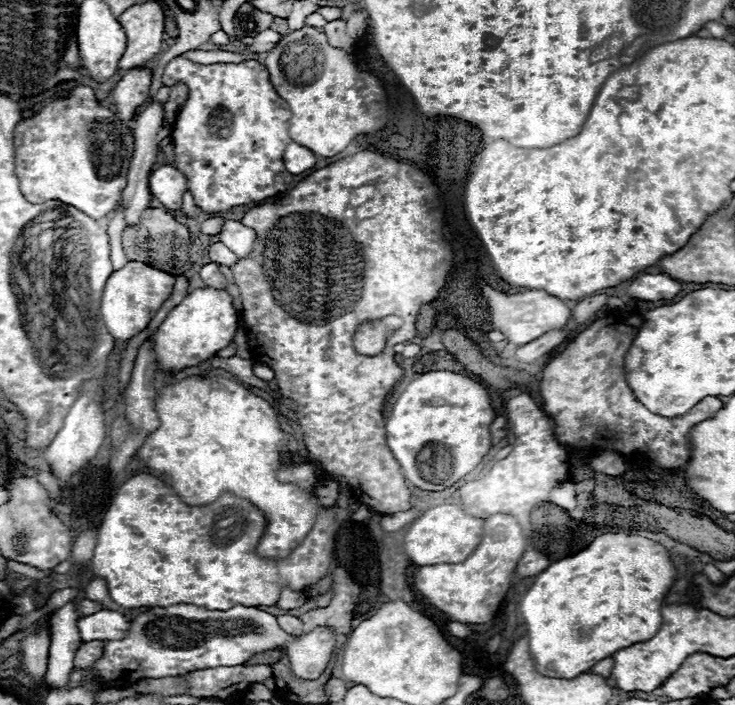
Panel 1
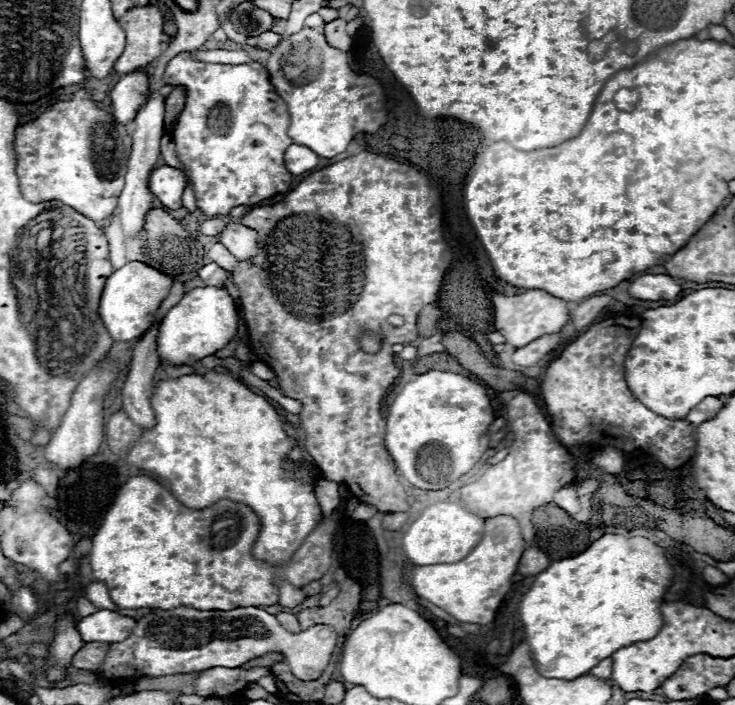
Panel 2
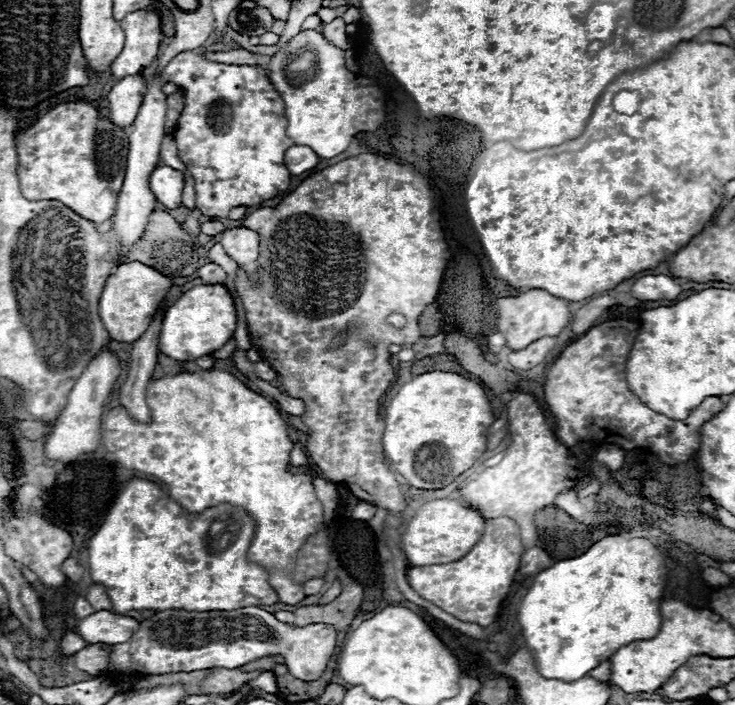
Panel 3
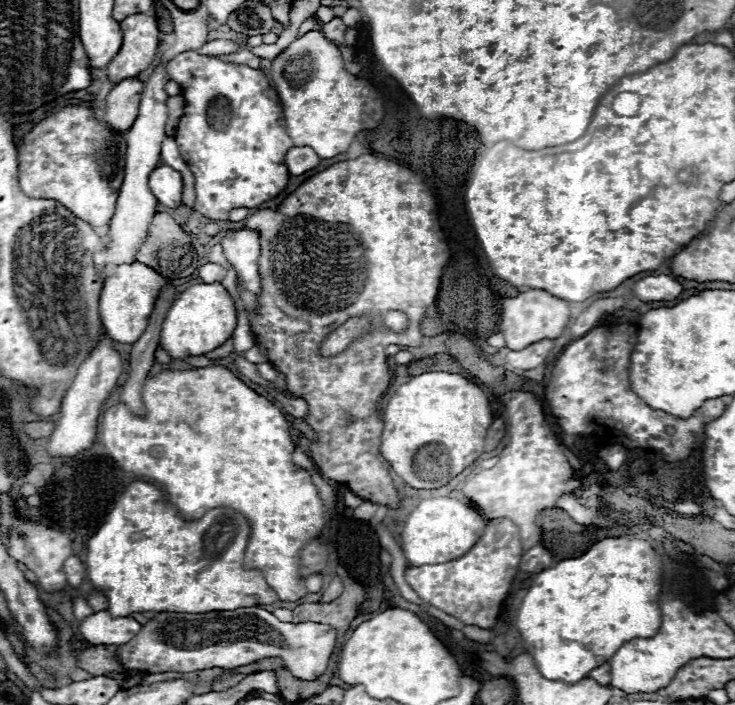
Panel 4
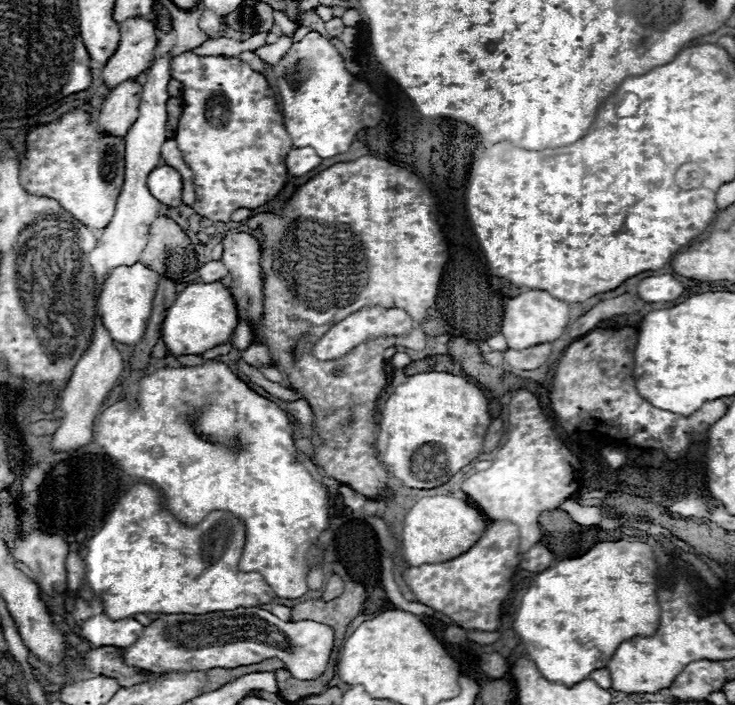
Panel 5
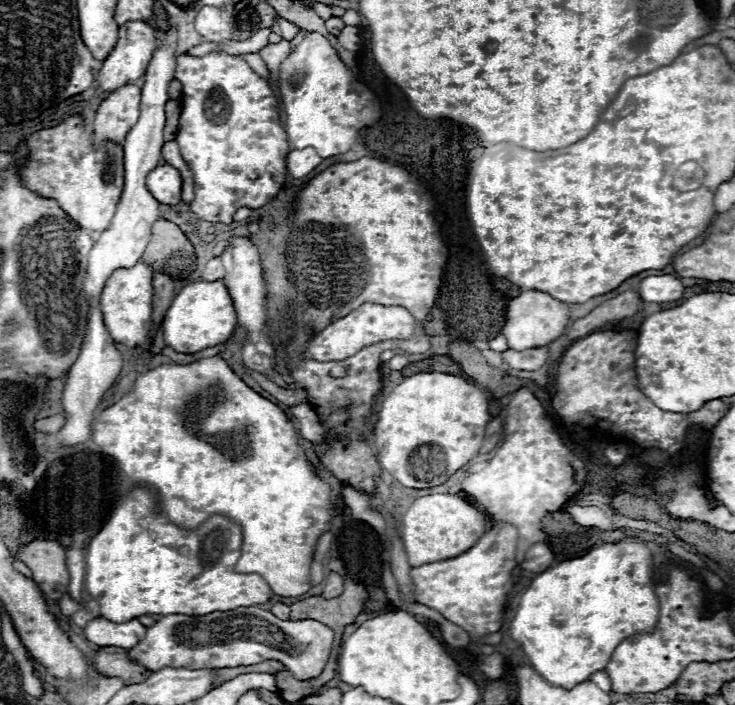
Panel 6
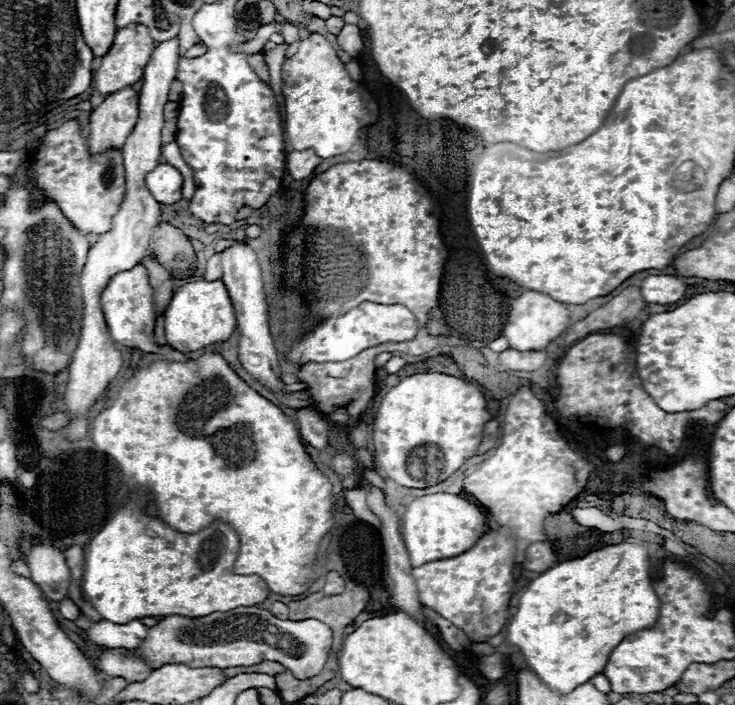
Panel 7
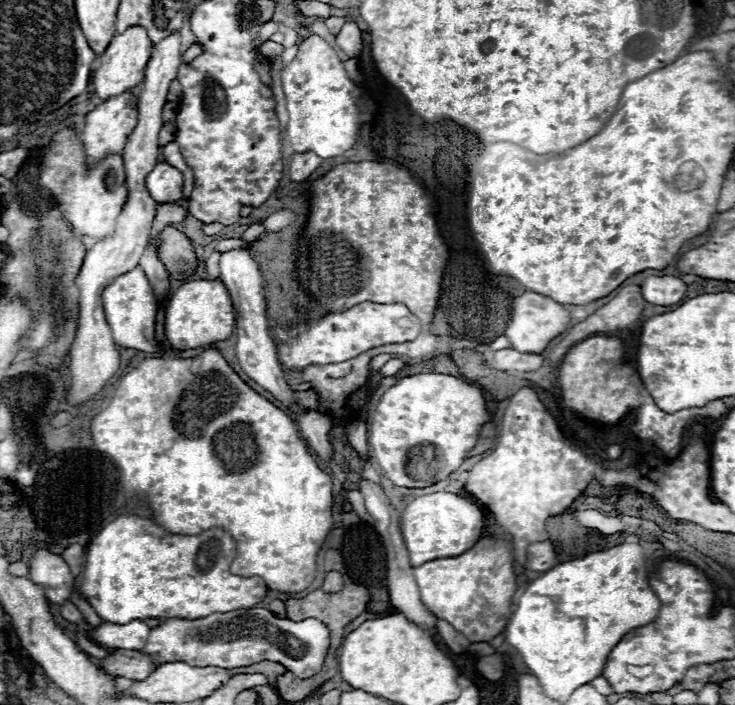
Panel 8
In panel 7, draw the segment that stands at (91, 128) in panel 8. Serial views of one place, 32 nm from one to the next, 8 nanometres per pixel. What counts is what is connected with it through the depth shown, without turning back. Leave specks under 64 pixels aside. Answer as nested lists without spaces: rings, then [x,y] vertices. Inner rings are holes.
[[[134,88],[108,96],[92,114],[88,124],[88,152],[100,154],[108,148],[120,150],[138,120],[138,94]]]

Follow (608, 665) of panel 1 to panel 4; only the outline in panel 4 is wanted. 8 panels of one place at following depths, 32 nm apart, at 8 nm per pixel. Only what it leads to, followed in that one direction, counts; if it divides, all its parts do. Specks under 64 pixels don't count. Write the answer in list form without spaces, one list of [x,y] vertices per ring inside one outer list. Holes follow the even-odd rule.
[[[608,664],[600,666],[598,670],[592,670],[588,676],[594,678],[594,680],[596,680],[598,684],[602,684],[602,686],[610,686],[610,666],[608,666]]]

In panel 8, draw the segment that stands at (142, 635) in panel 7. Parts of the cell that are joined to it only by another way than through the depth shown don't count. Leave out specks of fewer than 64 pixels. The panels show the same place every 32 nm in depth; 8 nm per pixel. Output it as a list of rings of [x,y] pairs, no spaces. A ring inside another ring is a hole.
[[[142,620],[128,624],[104,622],[100,628],[90,632],[90,638],[110,650],[142,650],[150,636],[150,628]]]

